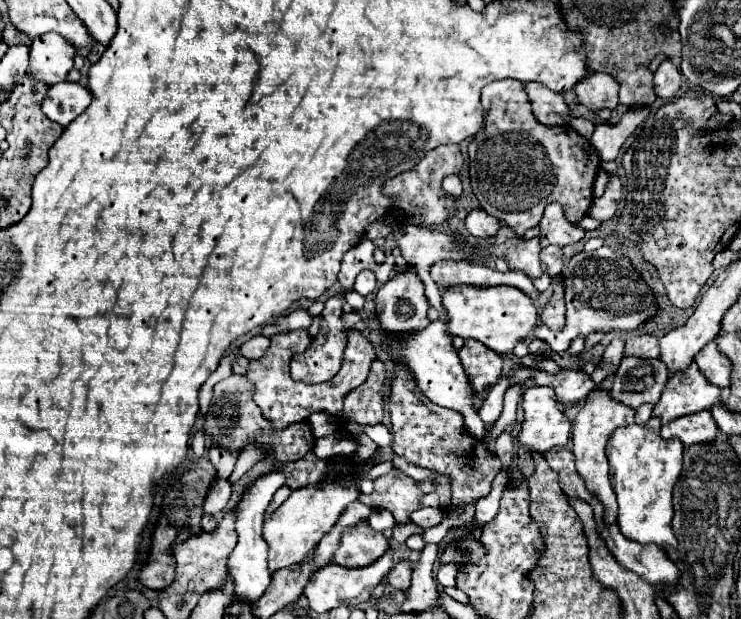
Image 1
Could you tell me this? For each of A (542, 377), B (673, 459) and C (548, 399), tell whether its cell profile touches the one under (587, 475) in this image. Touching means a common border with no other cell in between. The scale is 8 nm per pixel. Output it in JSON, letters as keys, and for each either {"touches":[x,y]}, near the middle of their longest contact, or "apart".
{"A":{"touches":[592,390]},"B":{"touches":[609,471]},"C":{"touches":[570,431]}}

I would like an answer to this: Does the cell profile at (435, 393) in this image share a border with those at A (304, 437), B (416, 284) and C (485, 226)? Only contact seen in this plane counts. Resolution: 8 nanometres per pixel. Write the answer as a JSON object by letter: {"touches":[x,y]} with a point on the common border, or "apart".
{"A":"apart","B":{"touches":[398,331]},"C":"apart"}

